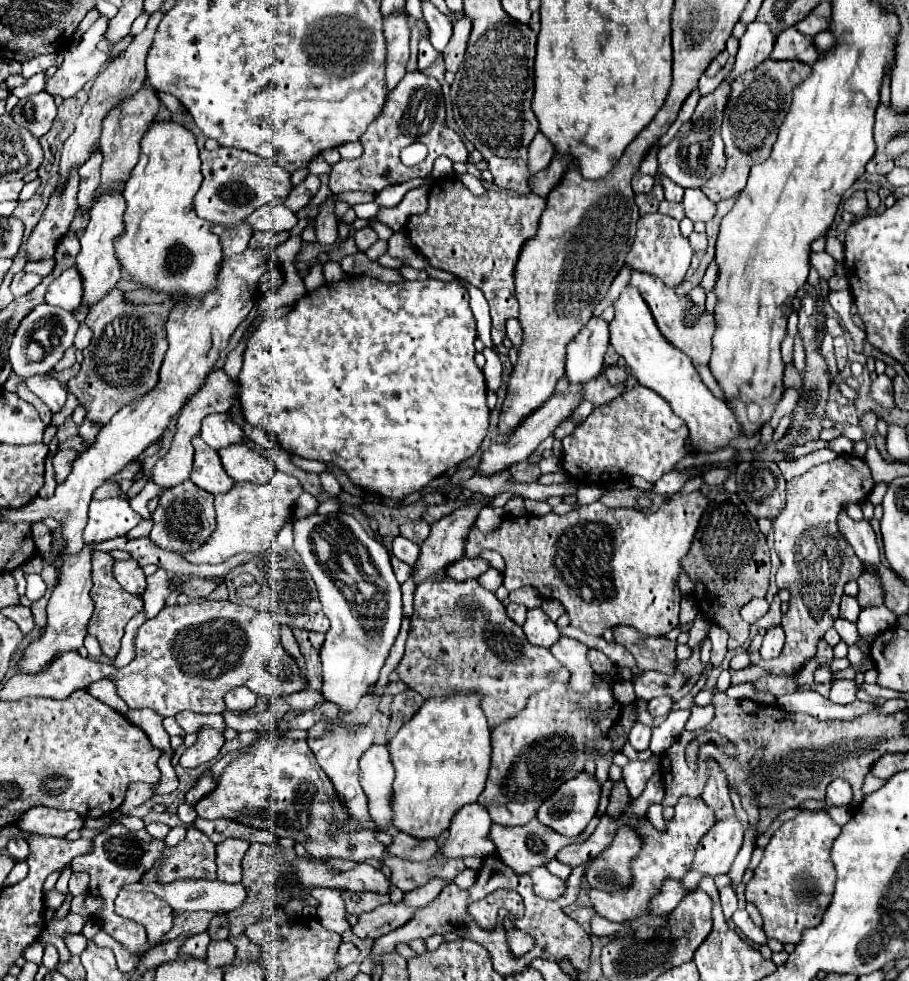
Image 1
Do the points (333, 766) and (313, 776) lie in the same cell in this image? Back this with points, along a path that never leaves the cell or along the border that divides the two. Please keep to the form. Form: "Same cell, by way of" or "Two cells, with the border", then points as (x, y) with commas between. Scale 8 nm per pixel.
Two cells, with the border (307, 740), (320, 767), (322, 767), (328, 779), (332, 782), (337, 798), (346, 808), (347, 817), (342, 823)

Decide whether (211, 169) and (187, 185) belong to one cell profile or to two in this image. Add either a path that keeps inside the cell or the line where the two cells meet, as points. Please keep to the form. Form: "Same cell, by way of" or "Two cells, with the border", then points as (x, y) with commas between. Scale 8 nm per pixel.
Two cells, with the border (199, 151), (203, 181), (198, 192), (194, 195), (194, 211), (202, 219), (213, 224)

